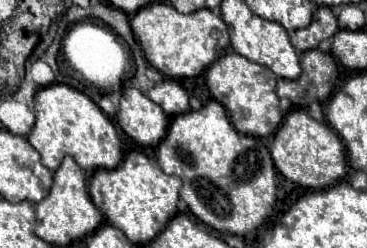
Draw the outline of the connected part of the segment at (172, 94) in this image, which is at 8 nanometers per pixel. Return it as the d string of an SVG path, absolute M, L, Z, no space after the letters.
M166 80L166 82L150 88L148 98L156 100L156 104L160 104L160 108L164 108L164 112L168 112L168 116L176 116L180 112L190 110L186 90L174 80Z

